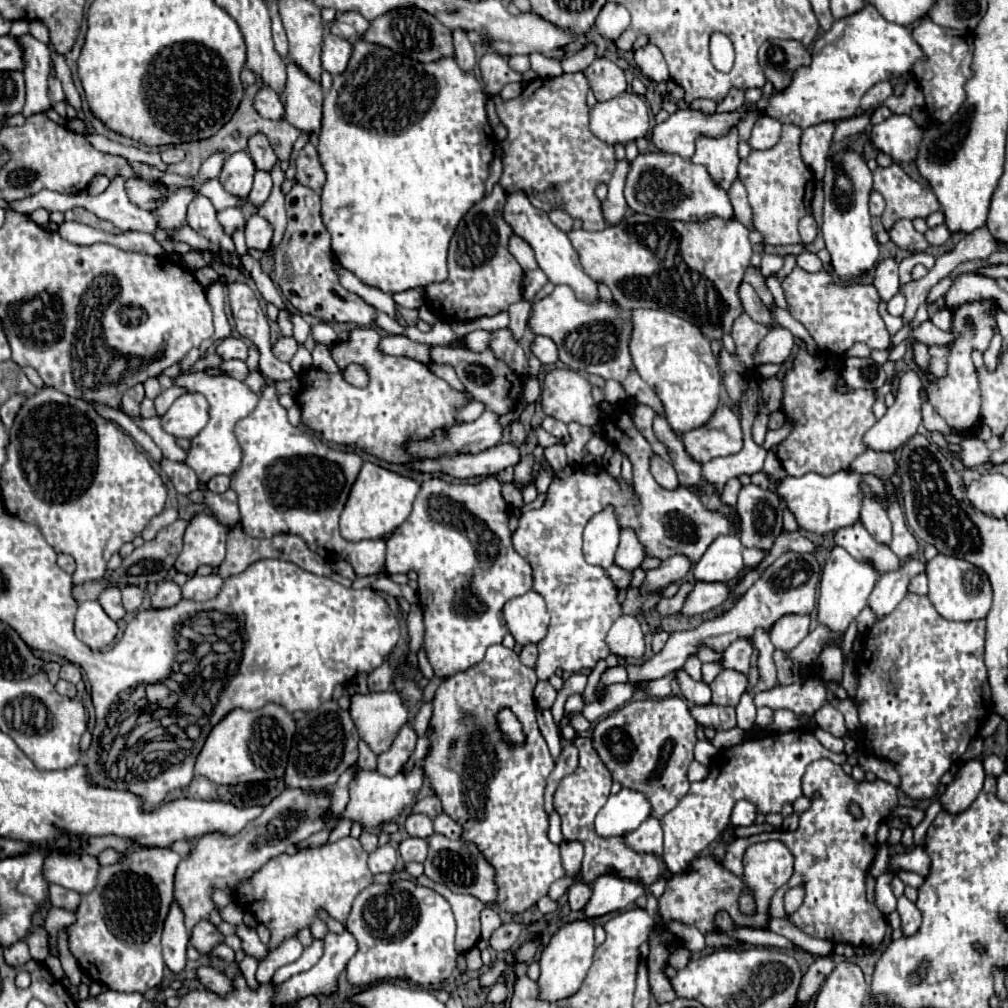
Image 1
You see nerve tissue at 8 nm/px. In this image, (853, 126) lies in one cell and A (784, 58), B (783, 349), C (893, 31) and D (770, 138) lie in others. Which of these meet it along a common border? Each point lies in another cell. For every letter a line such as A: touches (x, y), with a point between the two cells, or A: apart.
A: apart
B: apart
C: touches (846, 118)
D: apart

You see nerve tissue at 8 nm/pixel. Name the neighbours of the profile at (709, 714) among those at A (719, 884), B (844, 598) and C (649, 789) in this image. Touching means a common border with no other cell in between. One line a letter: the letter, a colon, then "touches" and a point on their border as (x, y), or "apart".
A: apart
B: apart
C: touches (693, 716)

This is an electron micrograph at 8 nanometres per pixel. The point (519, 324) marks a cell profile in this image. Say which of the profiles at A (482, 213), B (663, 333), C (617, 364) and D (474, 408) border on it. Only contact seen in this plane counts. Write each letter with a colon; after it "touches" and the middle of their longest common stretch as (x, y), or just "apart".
A: touches (514, 302)
B: apart
C: touches (530, 314)
D: apart

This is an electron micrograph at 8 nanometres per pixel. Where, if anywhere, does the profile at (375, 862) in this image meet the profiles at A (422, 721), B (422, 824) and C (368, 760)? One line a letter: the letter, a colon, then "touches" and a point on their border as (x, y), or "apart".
A: apart
B: apart
C: apart

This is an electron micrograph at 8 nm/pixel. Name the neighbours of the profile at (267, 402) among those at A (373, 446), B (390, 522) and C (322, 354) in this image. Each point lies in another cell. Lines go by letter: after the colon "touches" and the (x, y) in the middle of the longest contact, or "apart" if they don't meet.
A: touches (309, 429)
B: touches (343, 508)
C: apart

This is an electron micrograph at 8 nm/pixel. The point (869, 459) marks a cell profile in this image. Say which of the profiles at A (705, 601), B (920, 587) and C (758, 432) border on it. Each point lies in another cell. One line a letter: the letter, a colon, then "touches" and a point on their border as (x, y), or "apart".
A: apart
B: apart
C: apart

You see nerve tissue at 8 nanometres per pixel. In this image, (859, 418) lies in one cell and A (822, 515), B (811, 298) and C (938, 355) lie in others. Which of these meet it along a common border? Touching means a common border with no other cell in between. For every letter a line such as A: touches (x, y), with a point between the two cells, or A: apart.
A: touches (817, 473)
B: touches (848, 349)
C: apart

